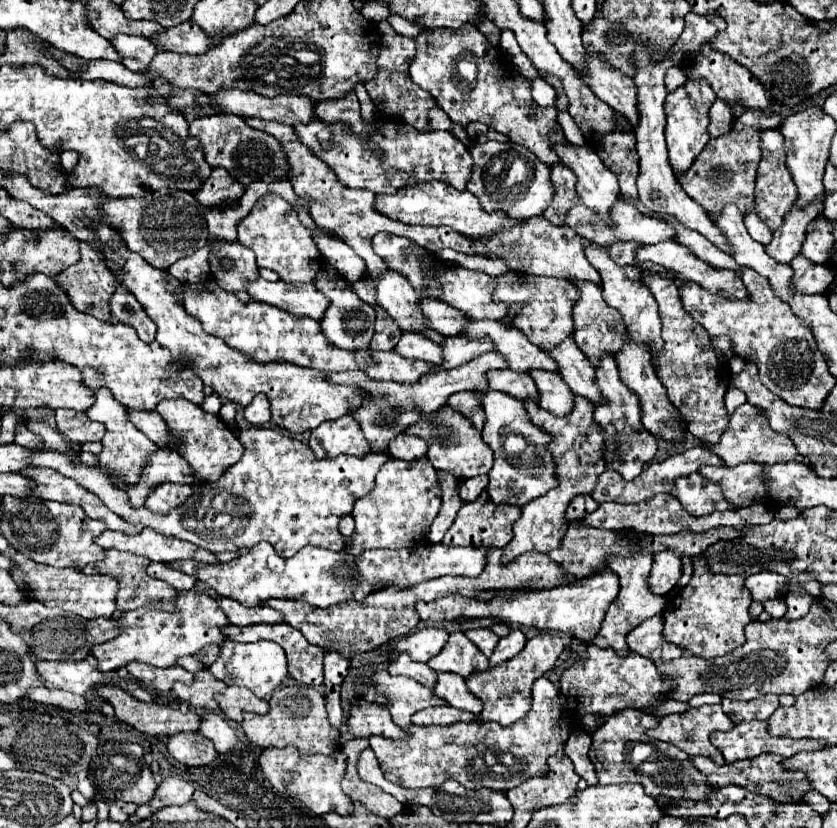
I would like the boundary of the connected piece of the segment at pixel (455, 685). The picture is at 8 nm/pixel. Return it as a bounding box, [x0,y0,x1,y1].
[434,671,482,713]

